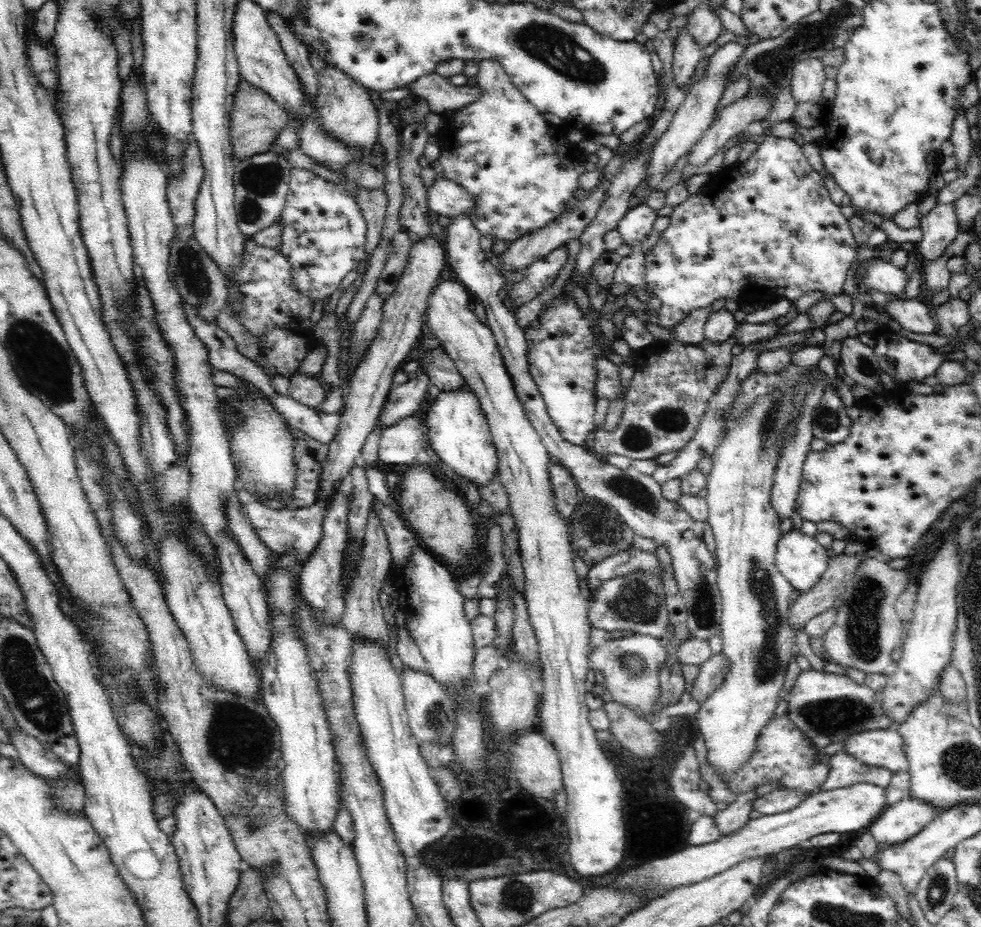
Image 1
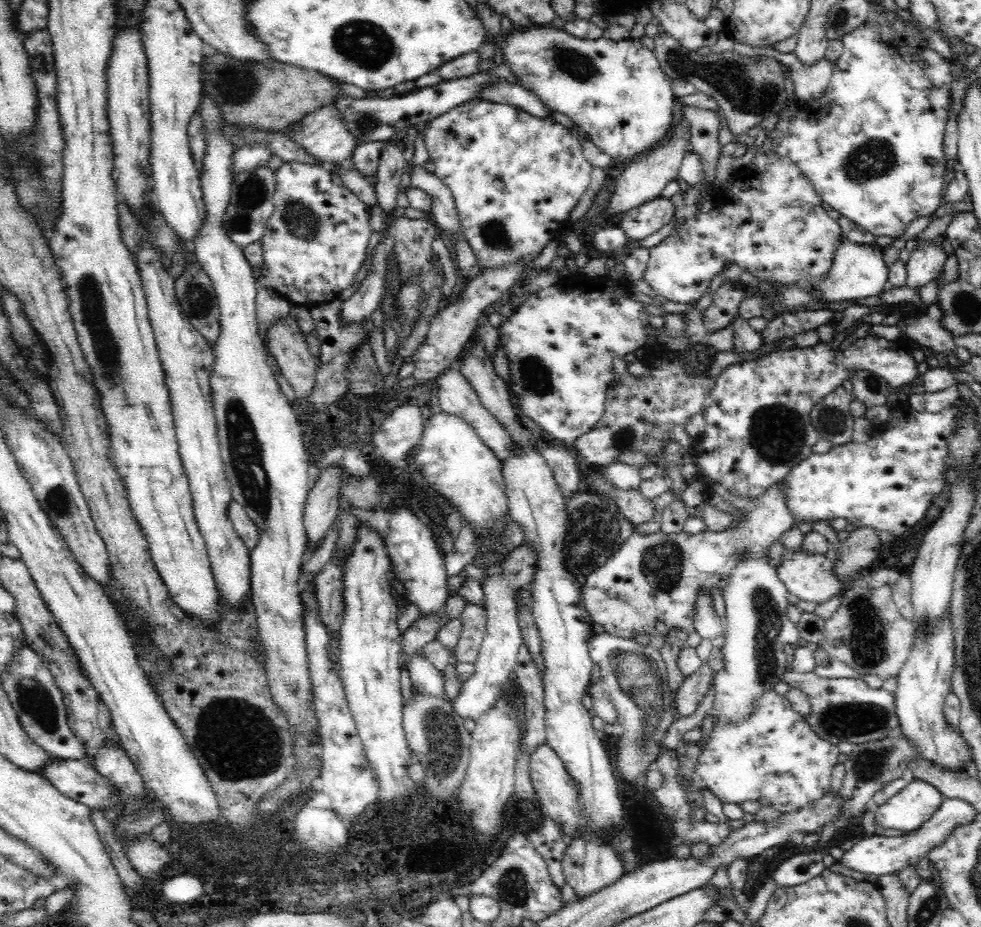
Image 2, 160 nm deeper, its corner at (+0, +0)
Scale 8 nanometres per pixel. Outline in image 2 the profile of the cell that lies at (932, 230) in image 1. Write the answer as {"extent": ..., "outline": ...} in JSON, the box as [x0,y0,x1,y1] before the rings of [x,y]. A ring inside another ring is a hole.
{"extent":[905,242,947,295],"outline":[[[937,242],[920,246],[911,252],[909,260],[905,262],[906,267],[906,288],[910,288],[919,295],[919,291],[923,286],[932,282],[943,272],[944,261],[947,254],[940,249],[941,246]]]}

